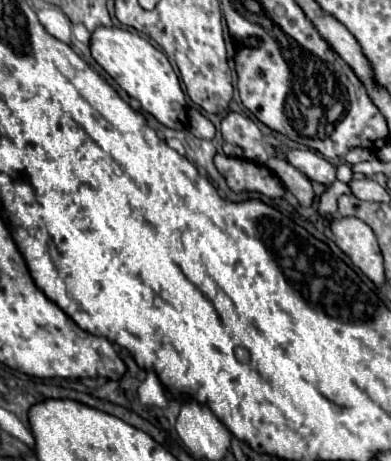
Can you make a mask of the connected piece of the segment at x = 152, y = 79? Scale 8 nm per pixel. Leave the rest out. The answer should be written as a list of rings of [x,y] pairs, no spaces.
[[[98,26],[90,40],[92,58],[118,82],[118,86],[130,96],[136,98],[144,112],[152,114],[160,124],[172,130],[186,130],[186,100],[180,88],[180,80],[172,70],[164,52],[154,48],[146,38],[124,28],[106,28]]]

